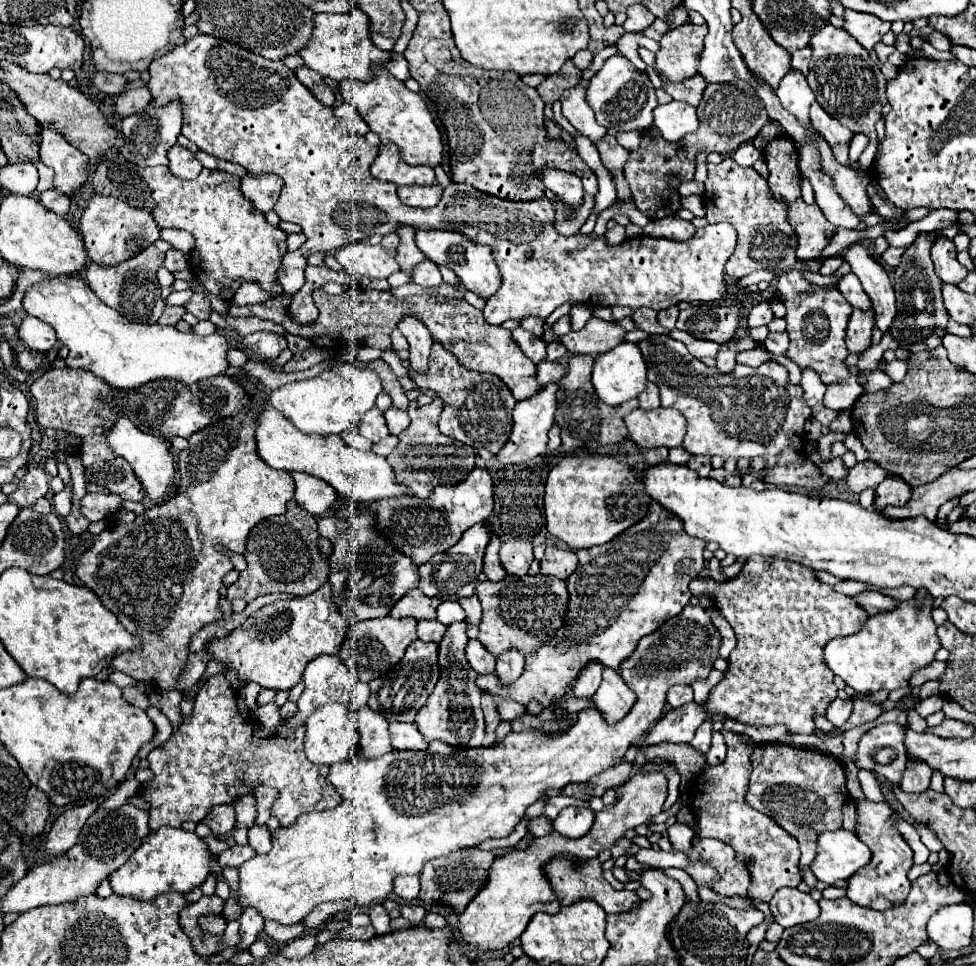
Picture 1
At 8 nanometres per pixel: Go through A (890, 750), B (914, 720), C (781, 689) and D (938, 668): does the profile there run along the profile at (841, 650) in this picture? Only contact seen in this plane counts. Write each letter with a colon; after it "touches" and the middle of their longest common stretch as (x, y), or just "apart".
A: apart
B: apart
C: touches (835, 638)
D: touches (919, 670)

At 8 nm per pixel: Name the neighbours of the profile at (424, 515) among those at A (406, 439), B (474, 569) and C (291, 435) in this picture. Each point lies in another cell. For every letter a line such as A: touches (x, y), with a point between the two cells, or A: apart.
A: touches (443, 485)
B: touches (453, 544)
C: touches (388, 499)

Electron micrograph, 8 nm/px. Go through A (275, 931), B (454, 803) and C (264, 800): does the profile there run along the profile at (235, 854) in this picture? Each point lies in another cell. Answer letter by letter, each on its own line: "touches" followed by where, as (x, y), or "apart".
A: apart
B: touches (246, 860)
C: apart

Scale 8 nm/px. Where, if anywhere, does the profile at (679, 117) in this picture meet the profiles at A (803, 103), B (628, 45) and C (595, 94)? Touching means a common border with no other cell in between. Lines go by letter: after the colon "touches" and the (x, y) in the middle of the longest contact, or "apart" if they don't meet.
A: apart
B: apart
C: touches (653, 115)

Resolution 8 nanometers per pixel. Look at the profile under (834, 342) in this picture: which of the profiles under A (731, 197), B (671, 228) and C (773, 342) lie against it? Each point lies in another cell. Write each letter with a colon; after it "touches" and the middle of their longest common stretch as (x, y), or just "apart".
A: touches (784, 272)
B: apart
C: touches (789, 341)

